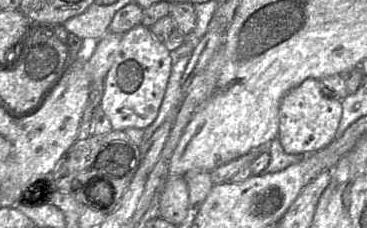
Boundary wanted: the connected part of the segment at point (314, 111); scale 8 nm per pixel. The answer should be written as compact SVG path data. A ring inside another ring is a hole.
M308 78L281 100L277 139L288 154L309 156L335 140L342 116L342 100L331 96L318 79Z

